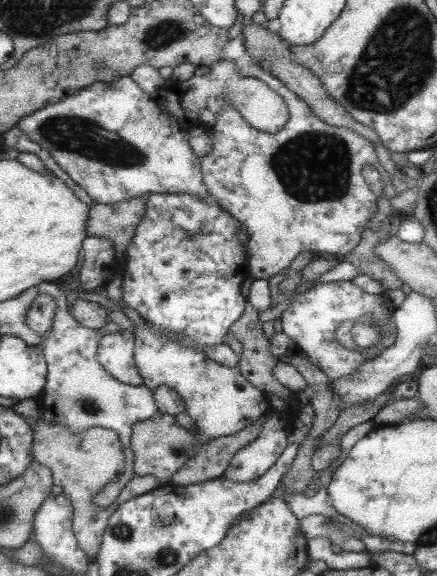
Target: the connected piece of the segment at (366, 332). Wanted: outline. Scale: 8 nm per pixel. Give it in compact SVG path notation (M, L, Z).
M342 279L320 283L298 295L294 291L282 292L280 295L280 297L286 296L292 301L290 307L282 312L280 322L282 322L282 331L292 343L289 354L306 358L331 380L352 375L356 373L356 370L360 370L364 362L370 361L361 353L338 343L336 339L338 325L347 319L357 320L351 330L352 339L359 347L370 349L382 339L380 332L376 329L376 324L382 322L384 318L390 318L392 314L390 311L392 304L388 303L384 294L367 293L352 281L342 281Z

